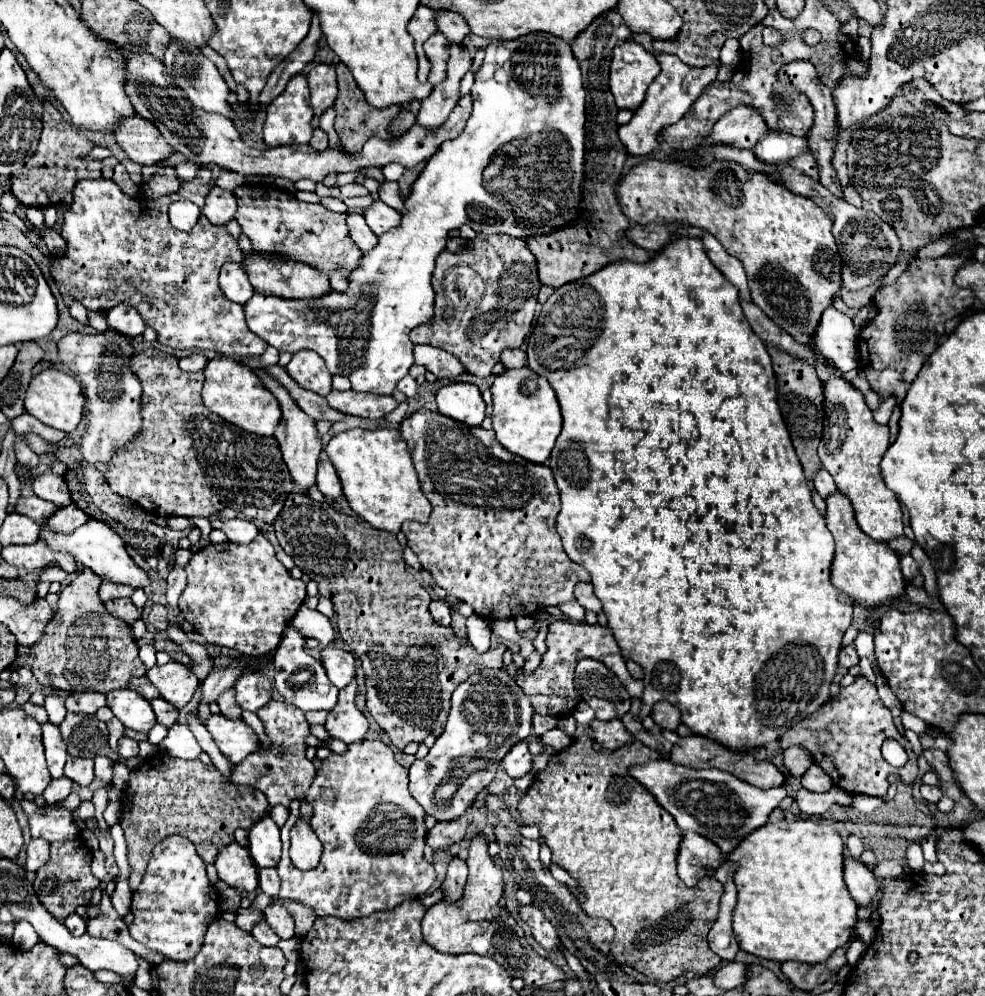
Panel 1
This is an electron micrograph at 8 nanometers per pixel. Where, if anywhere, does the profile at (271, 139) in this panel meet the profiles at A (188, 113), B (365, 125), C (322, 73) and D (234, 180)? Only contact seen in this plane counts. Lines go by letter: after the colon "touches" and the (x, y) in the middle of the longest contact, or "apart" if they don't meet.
A: touches (288, 145)
B: apart
C: touches (309, 95)
D: apart

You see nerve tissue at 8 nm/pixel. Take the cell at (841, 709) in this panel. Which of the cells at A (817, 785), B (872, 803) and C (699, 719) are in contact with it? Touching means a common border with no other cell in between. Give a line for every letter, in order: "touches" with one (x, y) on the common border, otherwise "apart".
A: touches (825, 772)
B: touches (867, 795)
C: touches (804, 718)

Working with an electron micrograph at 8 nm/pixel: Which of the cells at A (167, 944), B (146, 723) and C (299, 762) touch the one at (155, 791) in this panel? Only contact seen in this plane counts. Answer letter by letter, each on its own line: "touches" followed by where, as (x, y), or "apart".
A: touches (158, 843)
B: apart
C: touches (252, 787)

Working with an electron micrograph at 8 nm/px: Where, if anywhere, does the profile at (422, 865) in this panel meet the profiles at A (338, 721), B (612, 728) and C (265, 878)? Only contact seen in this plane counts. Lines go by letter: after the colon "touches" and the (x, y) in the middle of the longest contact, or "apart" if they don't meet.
A: touches (355, 742)
B: apart
C: touches (279, 881)

